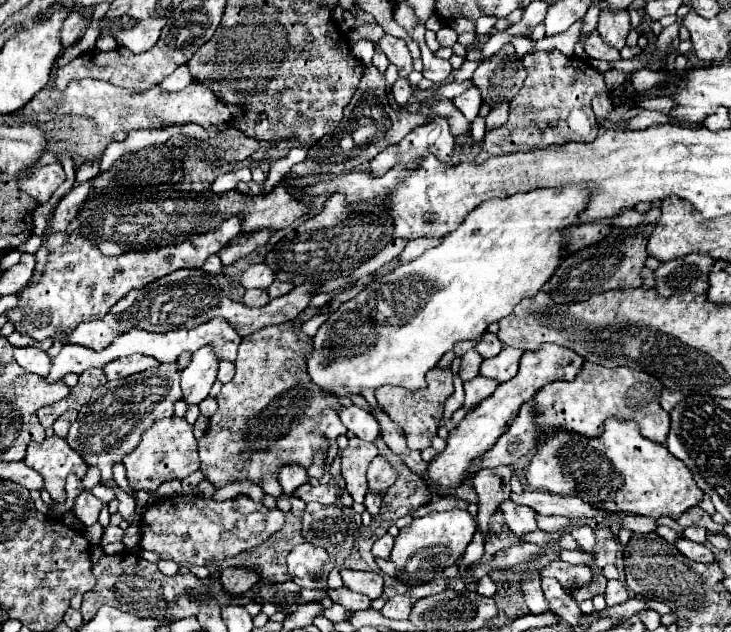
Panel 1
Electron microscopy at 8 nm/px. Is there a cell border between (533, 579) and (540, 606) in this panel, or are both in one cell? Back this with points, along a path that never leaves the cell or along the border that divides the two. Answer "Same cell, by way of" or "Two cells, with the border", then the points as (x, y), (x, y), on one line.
Same cell, by way of (533, 593)

